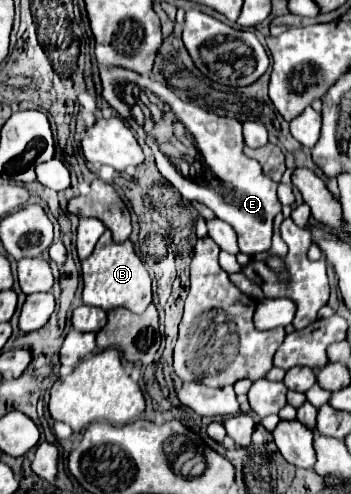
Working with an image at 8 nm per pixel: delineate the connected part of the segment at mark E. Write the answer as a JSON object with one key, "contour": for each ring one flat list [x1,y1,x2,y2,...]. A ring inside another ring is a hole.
{"contour":[[100,66,100,78,102,78,102,96,104,100,130,124,130,128,134,128,144,140,146,144,152,148,154,156,156,156,156,166,160,170,160,174,188,200,198,200,202,204,206,204,216,218,228,222,236,234,238,234,238,246,244,254,258,254,270,248,270,240,272,240,272,220,274,216,280,212,280,202,276,198,276,182,270,180,268,176,264,176,260,163,249,158,243,152,244,139,242,134,242,124,234,118,226,118,226,116,216,116,212,112,202,110,200,106,196,106,194,102,182,102,170,88,152,82,148,76,140,76,134,72,128,72,124,68,104,68],[128,84,134,84,138,88,150,90,154,92,162,102,166,102,176,118,186,126,186,130,192,134,198,152,204,158,204,166,208,166,208,174,204,174,204,178,184,178,178,170,174,170,174,166,170,164,168,156,160,152,158,144,154,142,154,138,148,138,144,128,138,126,138,122,134,120,130,106,124,102,124,90]]}

